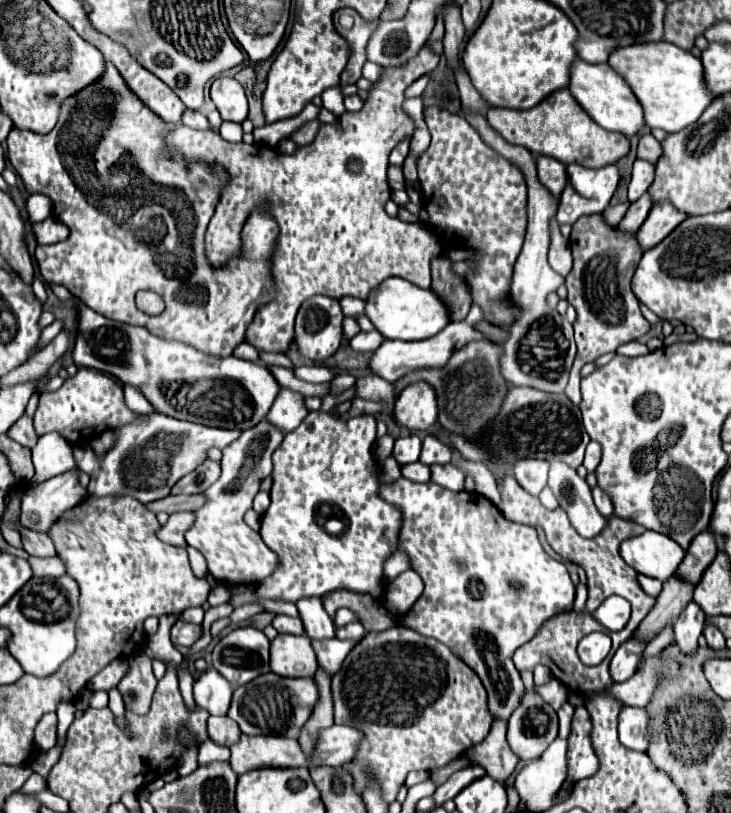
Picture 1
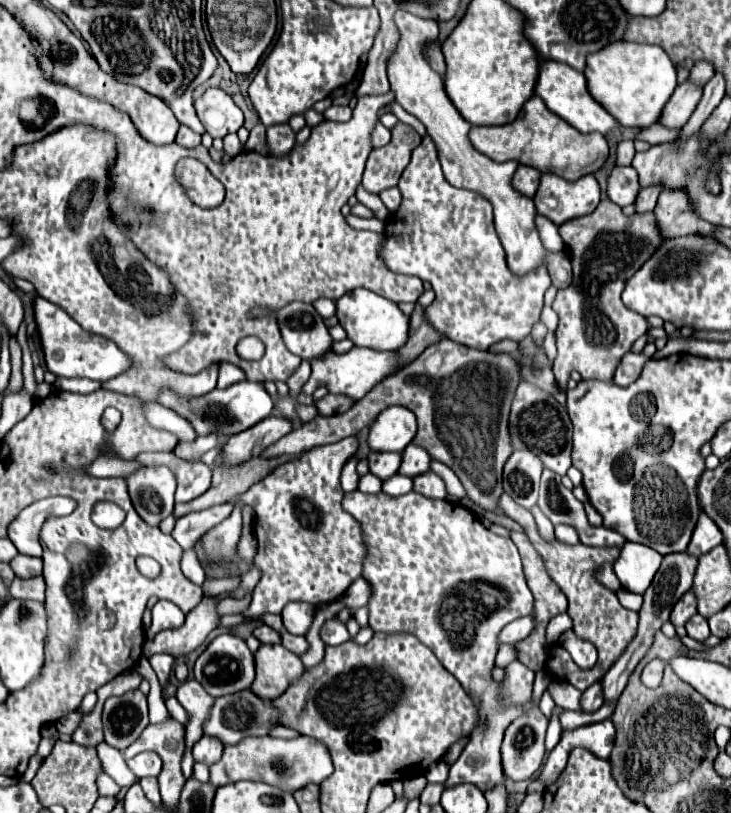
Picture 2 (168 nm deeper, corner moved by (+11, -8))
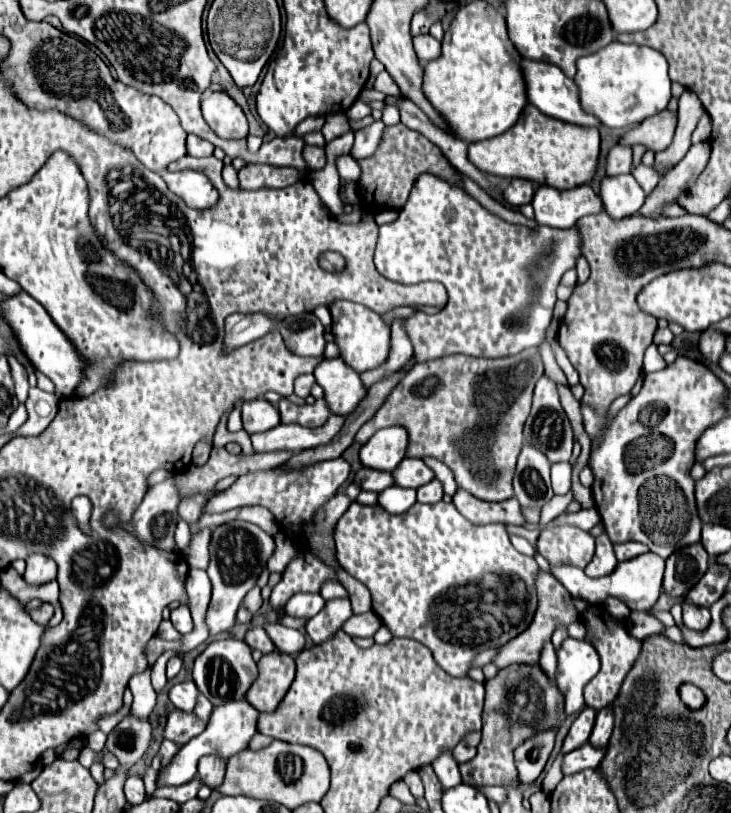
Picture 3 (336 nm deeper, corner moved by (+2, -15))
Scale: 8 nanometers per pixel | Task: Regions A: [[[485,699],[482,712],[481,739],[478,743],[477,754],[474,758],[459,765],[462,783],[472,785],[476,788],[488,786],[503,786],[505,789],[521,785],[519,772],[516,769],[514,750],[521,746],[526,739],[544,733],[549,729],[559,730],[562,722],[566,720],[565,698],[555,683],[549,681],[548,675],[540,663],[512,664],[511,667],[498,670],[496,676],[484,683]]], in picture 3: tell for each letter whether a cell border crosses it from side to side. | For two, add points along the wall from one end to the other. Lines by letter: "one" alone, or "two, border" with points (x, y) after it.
A: one

